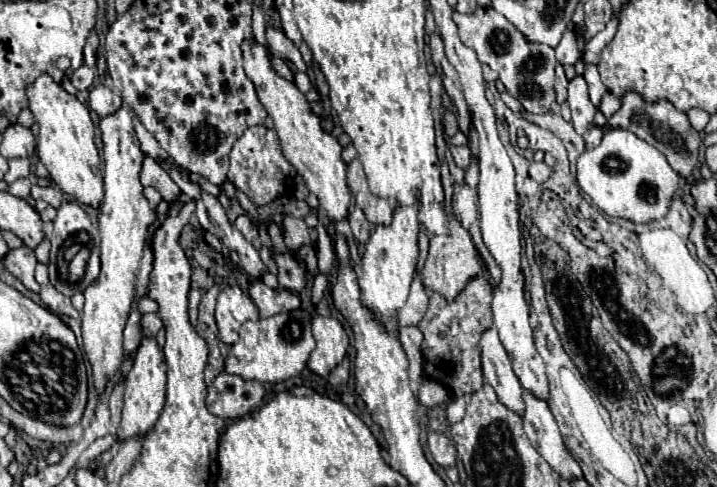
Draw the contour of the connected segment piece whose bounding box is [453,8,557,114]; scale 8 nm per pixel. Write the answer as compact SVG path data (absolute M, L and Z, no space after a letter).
M477 8L473 14L453 14L453 22L459 28L459 38L465 46L477 52L479 62L485 62L499 74L507 94L517 98L527 112L545 114L555 102L555 50L545 44L531 44L523 34L493 8Z

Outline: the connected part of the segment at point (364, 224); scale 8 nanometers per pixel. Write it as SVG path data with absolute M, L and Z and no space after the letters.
M355 206L353 212L349 214L349 224L351 224L351 230L353 230L355 240L367 242L369 230L371 230L371 222L365 218L365 214L363 214L363 210L359 206Z

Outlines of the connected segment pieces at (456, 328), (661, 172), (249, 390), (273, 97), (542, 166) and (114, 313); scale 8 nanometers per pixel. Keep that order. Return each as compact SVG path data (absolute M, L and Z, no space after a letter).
M481 274L473 276L453 302L447 302L445 296L437 292L429 294L429 308L423 320L417 324L417 328L423 332L423 374L443 384L451 398L473 394L483 386L479 338L493 324L491 300L493 288Z
M615 128L605 132L599 146L581 154L577 160L577 184L607 216L645 224L661 220L667 214L679 184L679 174L657 148L649 146L629 130Z
M219 374L209 386L207 410L223 420L241 418L261 406L261 398L271 390L269 384L247 382L233 374Z
M247 40L243 46L243 62L245 62L245 74L255 84L257 96L261 104L265 106L267 114L275 122L275 130L281 142L281 150L285 158L295 166L295 170L303 176L309 192L313 192L319 198L319 218L327 218L329 222L347 220L351 194L347 188L347 164L341 158L341 146L335 140L335 136L325 134L321 130L321 118L309 112L309 102L305 94L297 90L297 86L285 78L279 78L277 72L271 66L271 60L267 56L267 50L259 46L255 40Z
M531 162L531 168L529 168L529 176L537 182L545 182L551 174L551 168L545 164L545 162Z
M121 106L117 112L101 118L103 136L103 160L105 160L105 198L99 212L101 234L101 276L99 282L89 286L85 296L85 308L81 318L83 350L93 370L93 384L97 394L105 392L107 382L117 374L123 360L123 330L135 298L135 270L141 266L147 230L155 222L157 214L143 196L143 184L139 172L145 160L145 152L133 130L133 112Z

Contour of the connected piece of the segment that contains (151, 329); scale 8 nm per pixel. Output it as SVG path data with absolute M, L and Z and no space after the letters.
M145 314L141 318L141 334L147 338L153 338L161 330L161 326L163 326L163 322L155 314Z

